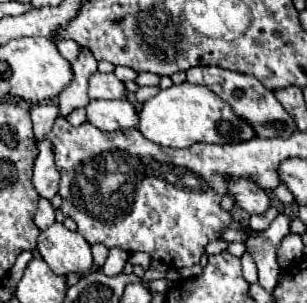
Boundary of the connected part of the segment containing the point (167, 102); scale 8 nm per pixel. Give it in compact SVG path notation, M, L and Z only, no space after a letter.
M183 82L179 86L171 86L169 90L161 90L155 98L147 100L139 112L139 132L159 144L171 148L189 148L197 142L209 144L229 144L229 142L245 142L255 138L255 130L243 118L239 118L231 106L221 100L215 92L205 86Z

